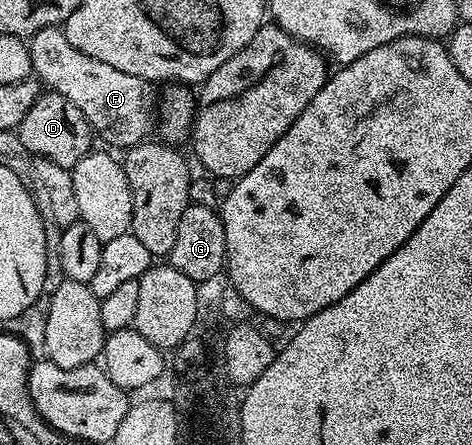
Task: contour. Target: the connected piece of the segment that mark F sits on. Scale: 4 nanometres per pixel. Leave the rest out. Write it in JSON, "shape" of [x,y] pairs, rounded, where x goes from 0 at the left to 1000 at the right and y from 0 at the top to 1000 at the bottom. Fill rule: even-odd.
{"shape":[[[129,58],[91,63],[59,88],[66,117],[70,166],[110,209],[133,216],[176,252],[199,303],[239,328],[271,333],[290,328],[318,308],[328,292],[328,256],[324,265],[324,211],[318,187],[294,171],[278,171],[278,162],[252,162],[252,153],[235,153],[235,144],[218,144],[218,135],[201,135],[167,108],[150,101]]]}

